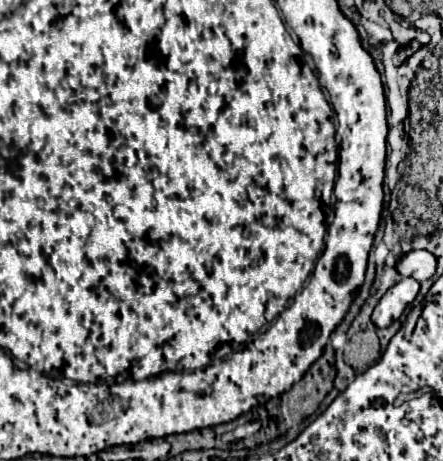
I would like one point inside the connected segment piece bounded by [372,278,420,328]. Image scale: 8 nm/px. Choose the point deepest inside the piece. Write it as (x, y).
(390, 308)

